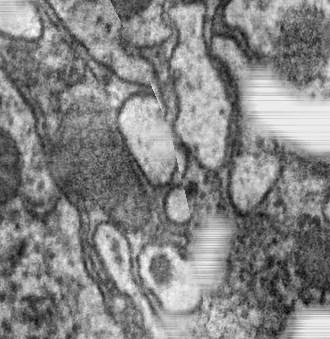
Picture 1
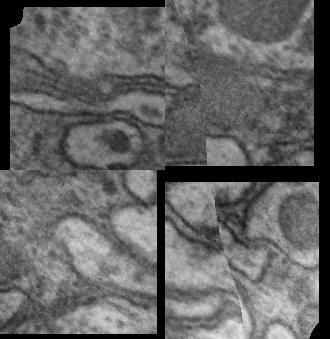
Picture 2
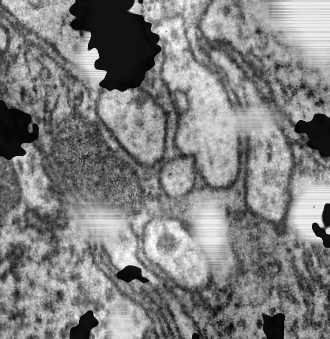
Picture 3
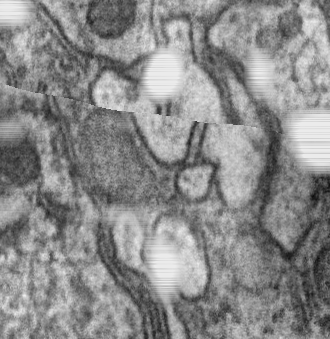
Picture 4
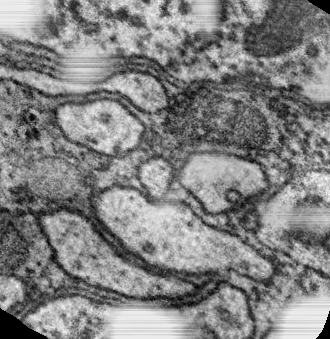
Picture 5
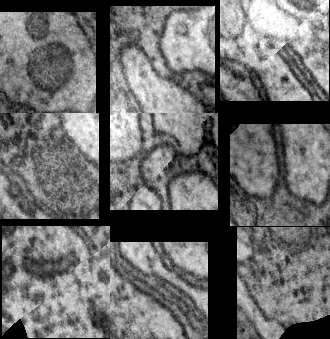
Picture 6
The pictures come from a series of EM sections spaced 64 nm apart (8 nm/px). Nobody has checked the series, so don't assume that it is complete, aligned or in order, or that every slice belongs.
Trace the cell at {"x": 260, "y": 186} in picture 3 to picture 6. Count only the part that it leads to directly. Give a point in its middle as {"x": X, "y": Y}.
{"x": 310, "y": 158}

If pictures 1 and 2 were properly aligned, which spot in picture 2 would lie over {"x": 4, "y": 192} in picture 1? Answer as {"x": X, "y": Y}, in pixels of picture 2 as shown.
{"x": 229, "y": 6}

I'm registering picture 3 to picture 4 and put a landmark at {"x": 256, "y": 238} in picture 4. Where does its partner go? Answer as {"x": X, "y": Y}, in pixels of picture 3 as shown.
{"x": 247, "y": 219}

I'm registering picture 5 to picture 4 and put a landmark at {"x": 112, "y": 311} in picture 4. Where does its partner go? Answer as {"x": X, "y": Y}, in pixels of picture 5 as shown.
{"x": 89, "y": 35}

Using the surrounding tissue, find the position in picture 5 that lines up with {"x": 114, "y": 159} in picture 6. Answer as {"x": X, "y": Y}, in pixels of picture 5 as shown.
{"x": 197, "y": 156}

